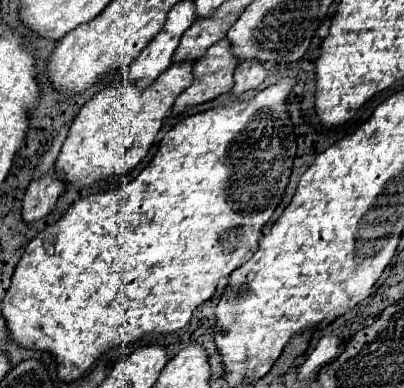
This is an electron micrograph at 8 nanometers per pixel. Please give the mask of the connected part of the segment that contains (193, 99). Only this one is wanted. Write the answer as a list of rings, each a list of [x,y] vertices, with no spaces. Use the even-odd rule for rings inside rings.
[[[220,38],[210,46],[194,64],[194,82],[176,98],[172,106],[172,116],[184,112],[186,106],[208,102],[218,94],[226,94],[234,86],[234,68],[240,60],[232,56],[232,44],[228,38]]]

